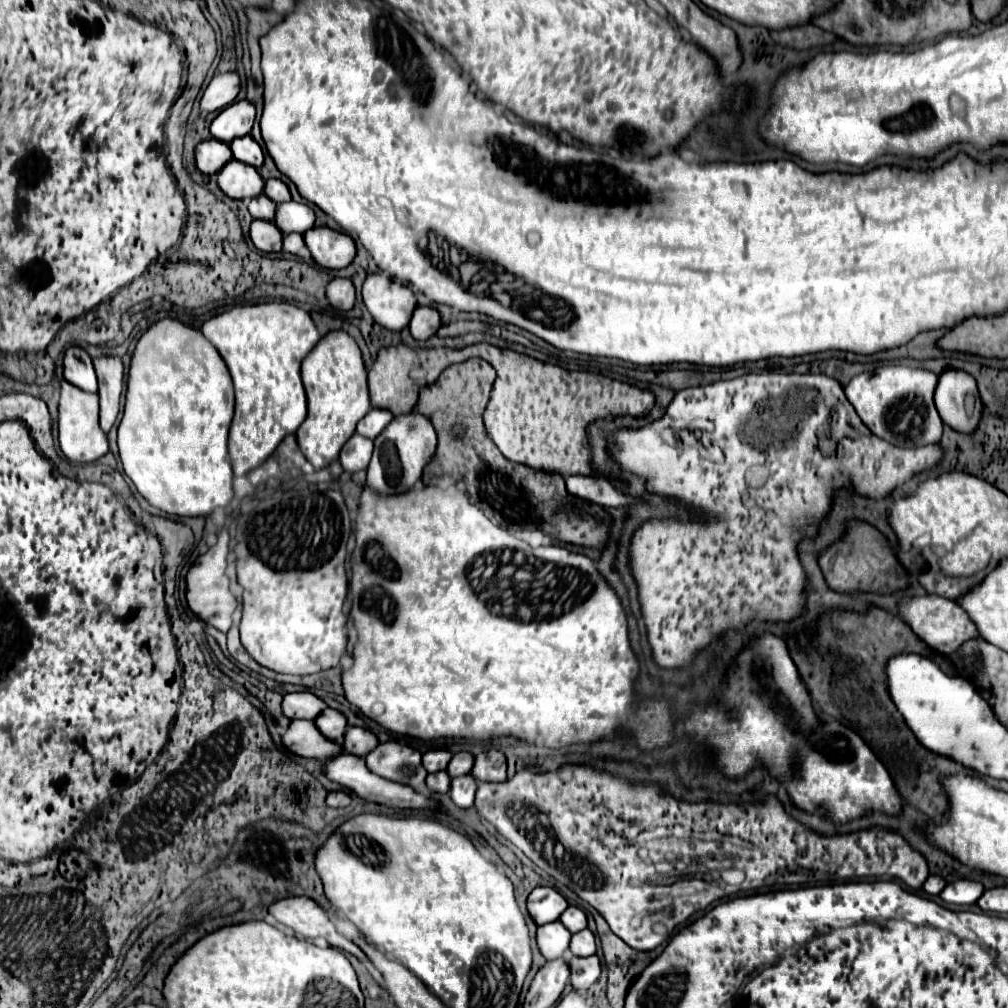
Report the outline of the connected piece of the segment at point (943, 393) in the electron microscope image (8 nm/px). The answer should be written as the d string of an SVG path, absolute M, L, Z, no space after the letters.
M947 370L939 376L935 390L935 404L941 420L957 432L971 432L979 428L983 416L983 402L979 400L979 418L973 418L973 410L967 404L967 396L977 396L977 382L973 376L961 370Z

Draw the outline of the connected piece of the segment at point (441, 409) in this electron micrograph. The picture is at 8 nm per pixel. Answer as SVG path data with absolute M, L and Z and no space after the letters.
M469 358L461 364L451 364L447 370L441 372L441 376L431 386L421 388L419 400L413 410L423 416L429 416L437 430L437 452L425 468L423 484L429 484L429 470L433 474L447 472L453 478L457 472L457 478L461 476L461 480L467 484L467 492L475 500L475 504L489 518L501 524L501 490L505 488L505 480L497 480L497 476L561 476L561 474L555 472L551 474L529 468L525 464L509 462L487 436L483 412L491 394L493 380L495 370L491 368L489 362L481 358Z

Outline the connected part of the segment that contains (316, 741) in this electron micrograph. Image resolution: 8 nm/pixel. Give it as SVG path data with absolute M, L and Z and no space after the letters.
M293 720L283 734L283 746L297 756L329 760L343 752L343 744L327 740L311 720Z

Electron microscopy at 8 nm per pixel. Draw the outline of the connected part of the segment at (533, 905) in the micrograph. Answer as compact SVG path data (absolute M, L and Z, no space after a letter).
M549 886L535 888L527 898L527 910L537 926L557 920L567 906L567 900L555 888Z

